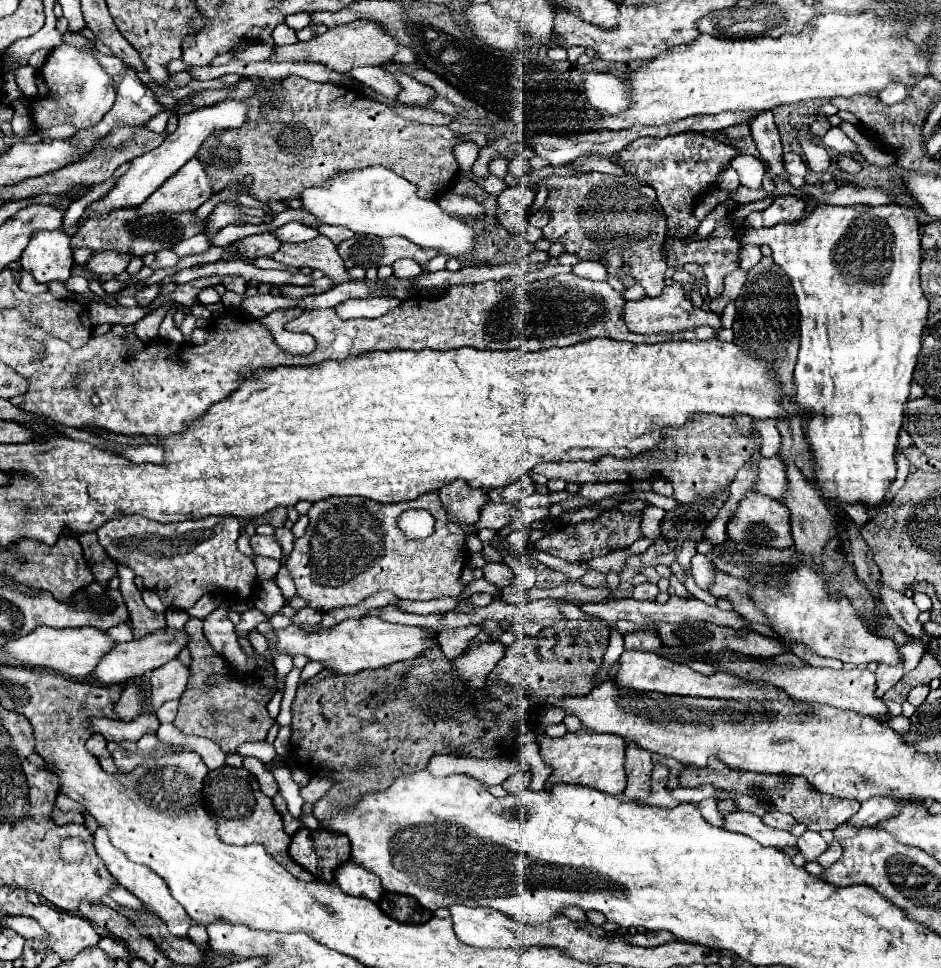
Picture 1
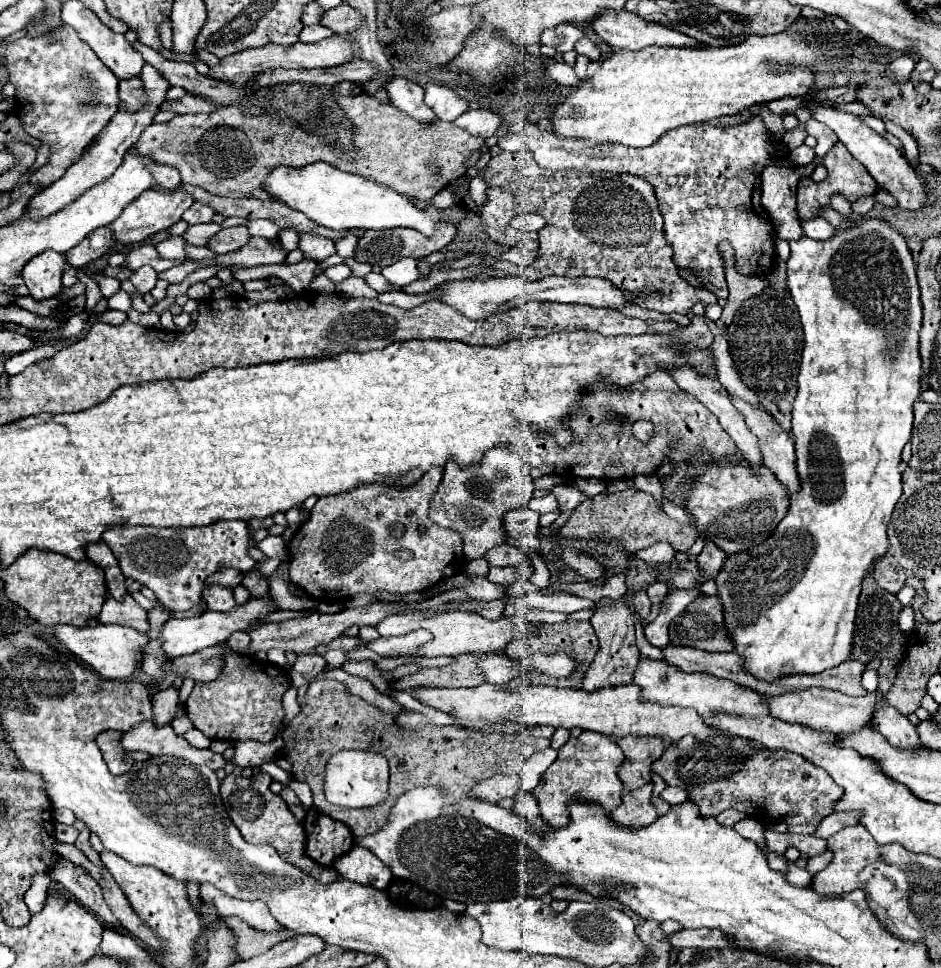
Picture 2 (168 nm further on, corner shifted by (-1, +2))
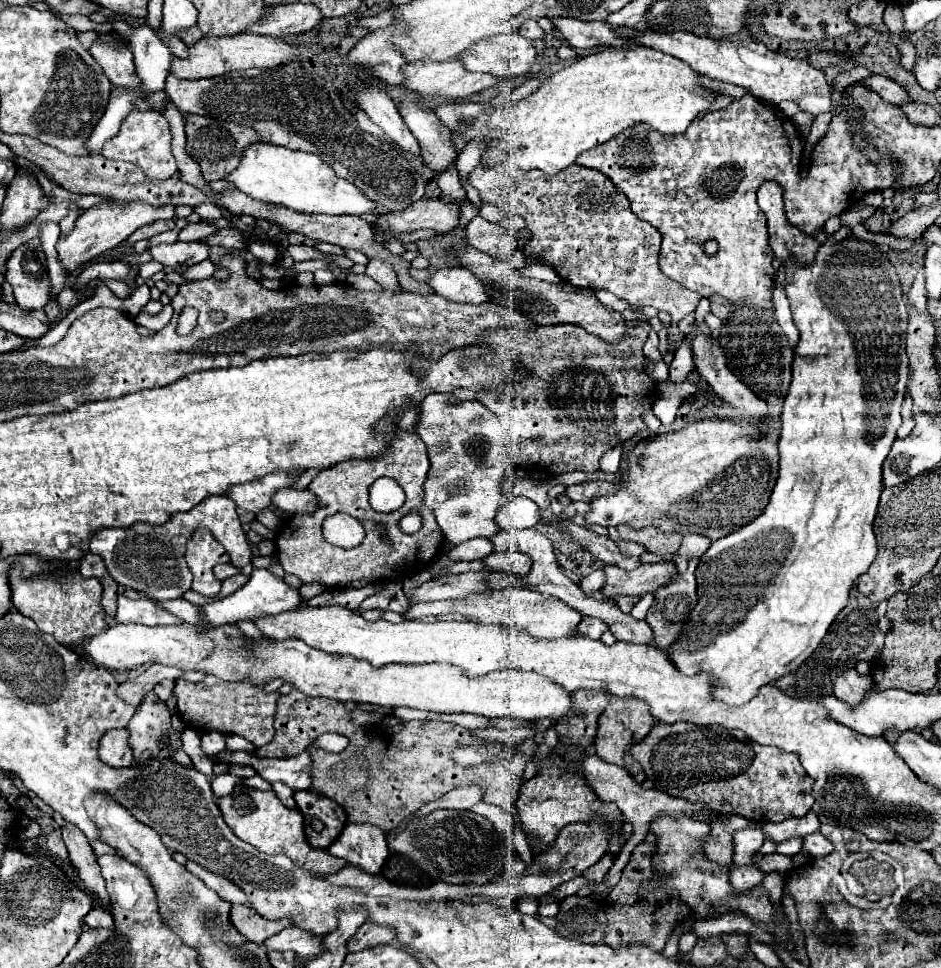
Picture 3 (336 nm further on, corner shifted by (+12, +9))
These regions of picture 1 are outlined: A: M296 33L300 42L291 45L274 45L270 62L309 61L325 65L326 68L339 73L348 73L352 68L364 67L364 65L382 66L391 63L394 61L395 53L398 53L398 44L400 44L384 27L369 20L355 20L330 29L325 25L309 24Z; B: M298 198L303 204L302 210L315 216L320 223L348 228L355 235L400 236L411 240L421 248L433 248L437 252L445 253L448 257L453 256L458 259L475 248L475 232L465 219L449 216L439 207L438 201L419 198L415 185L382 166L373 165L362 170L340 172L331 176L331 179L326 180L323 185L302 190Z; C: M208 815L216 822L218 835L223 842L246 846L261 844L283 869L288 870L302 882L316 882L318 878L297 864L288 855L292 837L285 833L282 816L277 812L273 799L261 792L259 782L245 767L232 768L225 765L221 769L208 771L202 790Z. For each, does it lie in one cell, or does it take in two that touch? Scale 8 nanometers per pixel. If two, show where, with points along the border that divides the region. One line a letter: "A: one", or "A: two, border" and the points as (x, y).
A: two, border (328, 29), (308, 40), (300, 41)
B: one
C: one

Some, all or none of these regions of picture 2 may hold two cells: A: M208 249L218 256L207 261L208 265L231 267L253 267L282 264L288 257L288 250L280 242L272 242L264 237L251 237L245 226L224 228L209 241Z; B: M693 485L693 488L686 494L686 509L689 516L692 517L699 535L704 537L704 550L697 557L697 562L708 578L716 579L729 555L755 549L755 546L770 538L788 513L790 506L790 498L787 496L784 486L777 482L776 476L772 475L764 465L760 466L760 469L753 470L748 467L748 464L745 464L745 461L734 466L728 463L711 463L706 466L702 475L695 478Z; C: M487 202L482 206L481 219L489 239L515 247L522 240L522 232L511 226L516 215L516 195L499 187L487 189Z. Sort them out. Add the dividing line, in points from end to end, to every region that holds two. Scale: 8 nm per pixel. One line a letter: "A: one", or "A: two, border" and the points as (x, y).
A: two, border (251, 237), (241, 248), (218, 255)
B: two, border (704, 537), (711, 539), (728, 555)
C: one

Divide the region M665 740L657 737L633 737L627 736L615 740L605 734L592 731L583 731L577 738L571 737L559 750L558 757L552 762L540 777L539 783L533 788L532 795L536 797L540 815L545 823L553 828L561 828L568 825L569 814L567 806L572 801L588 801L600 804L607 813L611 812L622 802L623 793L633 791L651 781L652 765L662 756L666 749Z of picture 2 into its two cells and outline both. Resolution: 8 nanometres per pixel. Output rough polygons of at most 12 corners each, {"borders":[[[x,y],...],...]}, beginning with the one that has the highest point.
{"borders":[[[571,737],[532,791],[545,823],[572,801],[607,813],[626,791],[614,738]],[[657,737],[616,740],[625,759],[619,777],[627,791],[651,781],[666,749]]]}

